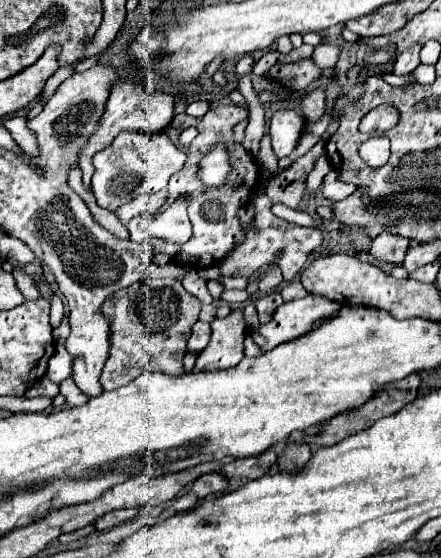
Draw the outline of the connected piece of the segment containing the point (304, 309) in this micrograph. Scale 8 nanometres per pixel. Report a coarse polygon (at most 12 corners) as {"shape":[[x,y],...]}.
{"shape":[[306,295],[252,331],[262,351],[306,335],[342,307]]}

